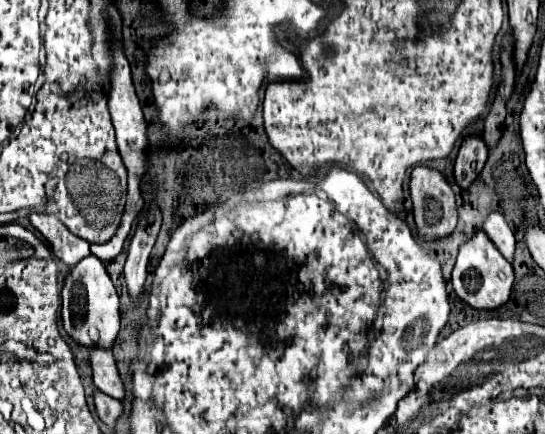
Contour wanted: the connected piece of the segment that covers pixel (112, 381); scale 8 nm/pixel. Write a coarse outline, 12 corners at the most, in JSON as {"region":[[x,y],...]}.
{"region":[[90,347],[94,385],[122,399],[124,387],[110,349]]}

